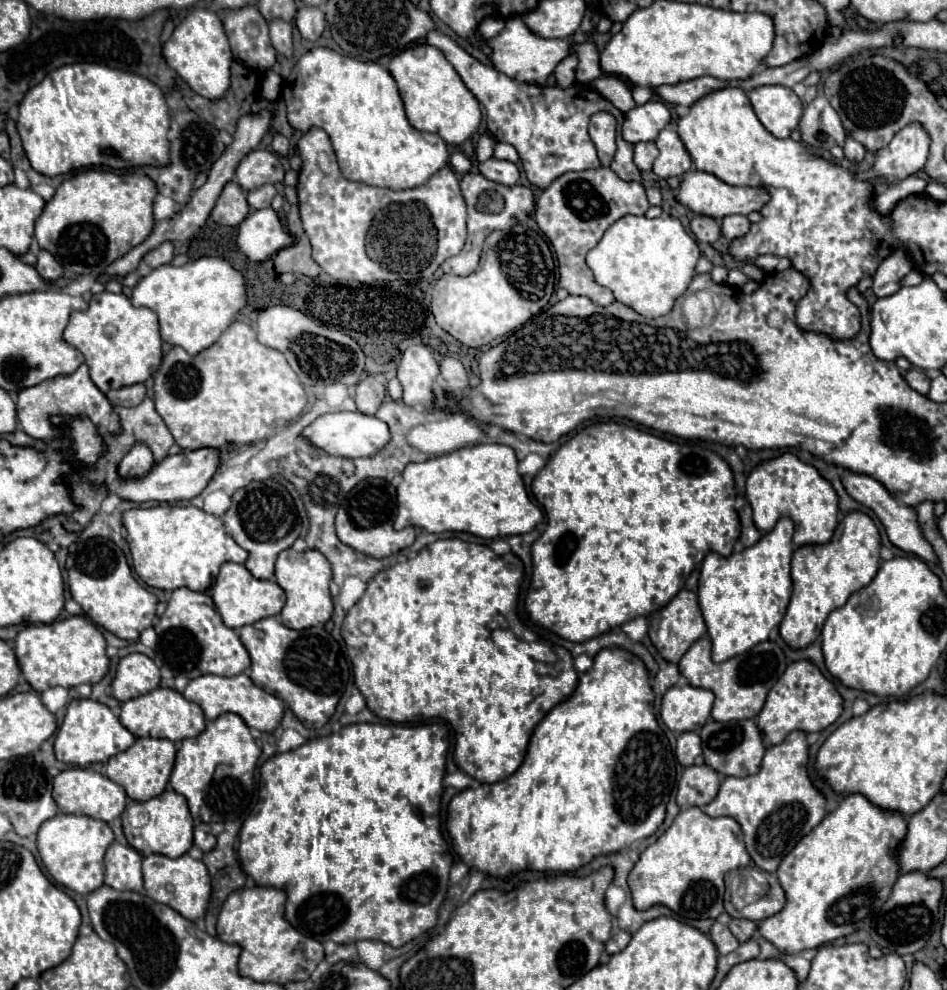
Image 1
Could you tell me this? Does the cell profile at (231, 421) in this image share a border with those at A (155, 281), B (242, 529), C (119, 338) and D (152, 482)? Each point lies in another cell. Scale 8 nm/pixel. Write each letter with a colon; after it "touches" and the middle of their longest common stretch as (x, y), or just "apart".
A: touches (204, 348)
B: apart
C: touches (157, 367)
D: touches (205, 446)

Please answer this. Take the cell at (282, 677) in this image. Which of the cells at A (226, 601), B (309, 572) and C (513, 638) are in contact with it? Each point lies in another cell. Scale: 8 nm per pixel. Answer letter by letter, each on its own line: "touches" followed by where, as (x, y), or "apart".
A: touches (258, 620)
B: touches (296, 628)
C: touches (349, 665)

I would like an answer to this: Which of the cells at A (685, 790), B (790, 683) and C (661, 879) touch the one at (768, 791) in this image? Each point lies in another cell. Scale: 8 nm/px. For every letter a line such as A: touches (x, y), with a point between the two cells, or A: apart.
A: touches (716, 794)
B: touches (787, 735)
C: touches (739, 826)

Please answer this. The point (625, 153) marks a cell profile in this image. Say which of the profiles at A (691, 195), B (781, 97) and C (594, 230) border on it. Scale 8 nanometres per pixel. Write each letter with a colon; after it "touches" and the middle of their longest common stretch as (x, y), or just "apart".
A: apart
B: apart
C: touches (622, 178)

